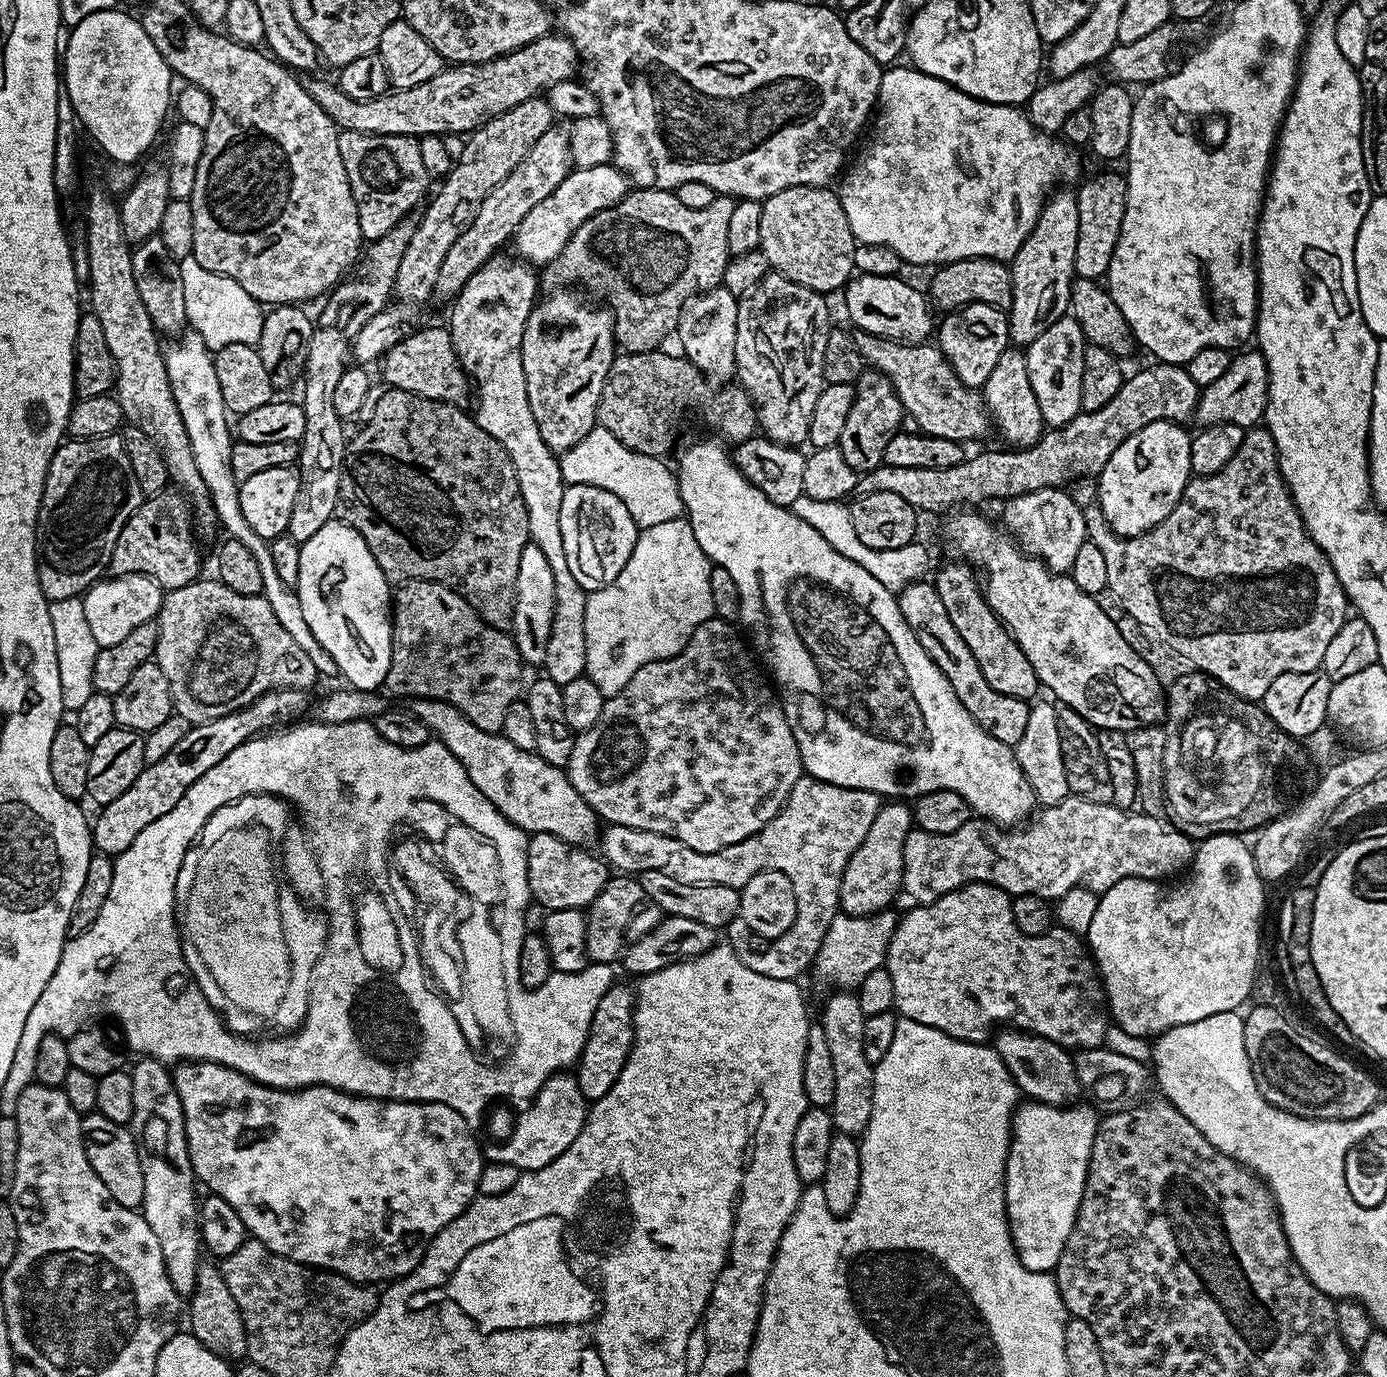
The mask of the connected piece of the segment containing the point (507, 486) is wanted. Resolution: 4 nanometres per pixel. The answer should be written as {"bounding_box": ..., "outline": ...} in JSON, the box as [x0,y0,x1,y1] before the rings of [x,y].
{"bounding_box":[338,388,530,630],"outline":[[[388,388],[380,397],[375,397],[371,405],[372,417],[368,425],[349,439],[344,453],[344,469],[338,486],[339,519],[354,529],[366,542],[370,554],[374,554],[374,562],[382,570],[382,574],[389,582],[407,582],[410,580],[435,580],[438,584],[445,584],[470,605],[482,619],[490,626],[501,630],[511,629],[514,618],[514,602],[516,601],[516,583],[518,582],[518,562],[522,559],[522,550],[530,543],[528,535],[528,511],[526,502],[522,502],[522,490],[518,486],[518,478],[514,470],[514,462],[510,454],[500,442],[489,432],[482,430],[478,422],[471,415],[463,411],[463,407],[447,404],[441,400],[428,400],[413,392],[401,388]]]}

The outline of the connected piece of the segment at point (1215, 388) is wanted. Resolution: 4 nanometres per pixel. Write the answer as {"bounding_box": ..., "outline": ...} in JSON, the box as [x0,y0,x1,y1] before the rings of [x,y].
{"bounding_box":[1195,350,1268,430],"outline":[[[1259,350],[1241,351],[1233,355],[1230,370],[1218,378],[1210,386],[1206,386],[1200,394],[1196,407],[1195,419],[1201,425],[1233,424],[1245,430],[1257,427],[1264,419],[1266,402],[1268,401],[1268,367],[1266,358]]]}

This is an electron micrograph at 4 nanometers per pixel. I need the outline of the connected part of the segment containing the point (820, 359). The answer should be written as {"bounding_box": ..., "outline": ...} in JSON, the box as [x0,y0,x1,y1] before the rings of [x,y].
{"bounding_box":[735,271,830,445],"outline":[[[773,271],[752,289],[750,299],[760,308],[748,298],[740,300],[735,379],[756,403],[763,435],[780,444],[803,445],[810,418],[814,418],[814,406],[826,386],[824,359],[830,331],[827,299]]]}

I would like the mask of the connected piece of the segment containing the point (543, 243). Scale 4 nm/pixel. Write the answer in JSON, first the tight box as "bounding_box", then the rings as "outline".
{"bounding_box":[514,163,629,266],"outline":[[[611,163],[593,166],[590,169],[573,167],[569,175],[562,179],[561,185],[530,210],[526,218],[522,218],[514,237],[517,252],[515,255],[529,265],[546,266],[551,260],[558,258],[558,254],[562,254],[562,246],[570,242],[574,230],[578,230],[578,226],[586,222],[586,218],[614,206],[627,196],[629,191],[628,177]]]}

